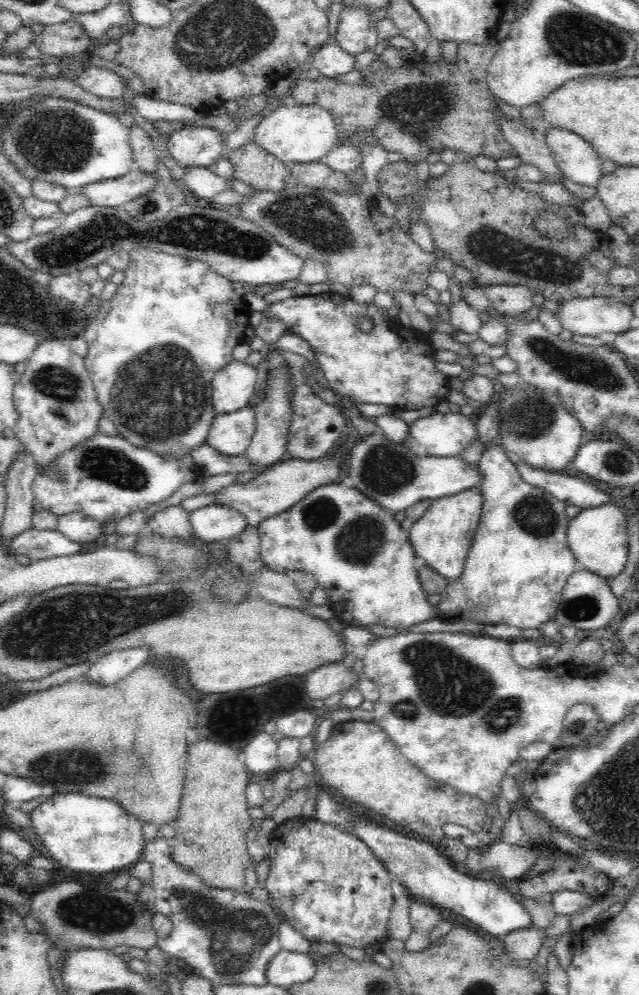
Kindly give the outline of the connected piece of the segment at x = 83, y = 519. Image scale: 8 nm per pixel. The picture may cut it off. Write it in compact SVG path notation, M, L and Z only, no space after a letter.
M78 511L58 515L56 530L77 543L97 542L103 532L100 521Z

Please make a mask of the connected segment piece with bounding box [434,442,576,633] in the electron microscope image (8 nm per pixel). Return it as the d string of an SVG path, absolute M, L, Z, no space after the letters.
M500 442L498 446L484 450L476 464L481 479L475 488L482 495L477 531L466 556L462 576L450 582L434 609L436 618L452 624L474 623L483 627L505 624L526 633L527 629L537 629L542 623L554 621L562 590L574 572L576 560L567 545L566 529L570 518L565 515L566 504L558 502L548 492L526 484L509 455Z

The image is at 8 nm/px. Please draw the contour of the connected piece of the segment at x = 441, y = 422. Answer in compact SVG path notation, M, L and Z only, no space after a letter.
M435 413L408 424L406 447L418 456L459 457L478 440L476 425L461 413Z

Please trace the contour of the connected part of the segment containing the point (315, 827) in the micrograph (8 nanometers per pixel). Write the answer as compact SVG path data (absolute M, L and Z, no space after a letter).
M297 817L294 820L286 820L279 824L269 838L268 859L270 863L270 875L266 880L264 888L268 890L269 896L274 898L282 908L285 920L292 925L302 936L309 941L332 942L332 944L342 944L350 948L362 948L376 942L382 943L389 936L388 924L390 922L390 912L394 906L394 891L392 890L392 876L385 870L384 865L372 854L372 851L361 840L354 835L342 831L334 824L322 824L313 818Z

